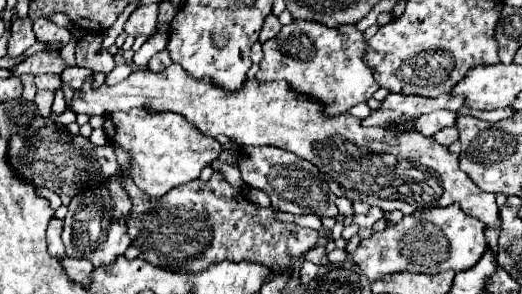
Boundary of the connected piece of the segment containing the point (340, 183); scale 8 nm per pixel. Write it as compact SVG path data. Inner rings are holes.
M174 63L158 73L150 69L138 69L128 79L124 79L114 87L102 85L98 89L92 89L90 85L86 85L86 95L82 95L80 99L72 99L72 111L86 113L86 115L110 115L114 111L128 111L144 105L148 105L152 111L174 111L184 115L206 137L226 135L228 139L236 139L238 145L272 145L284 151L292 151L320 169L332 193L336 193L338 197L346 197L350 201L364 201L368 205L378 205L384 211L398 209L404 215L418 211L418 207L420 209L448 207L452 203L458 203L464 213L478 217L486 225L500 223L496 197L492 193L484 193L482 189L478 189L474 181L470 181L470 177L460 169L458 155L450 153L448 147L440 145L436 139L424 137L418 131L400 133L396 125L362 127L362 119L352 117L350 113L328 117L320 101L296 93L286 81L260 83L256 79L246 79L238 91L226 91L214 85L210 77L194 79L180 65Z

